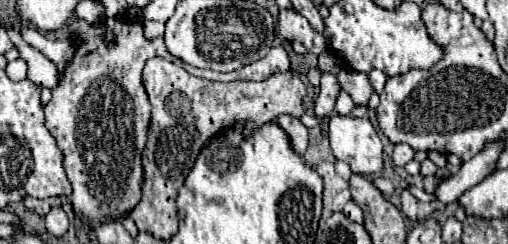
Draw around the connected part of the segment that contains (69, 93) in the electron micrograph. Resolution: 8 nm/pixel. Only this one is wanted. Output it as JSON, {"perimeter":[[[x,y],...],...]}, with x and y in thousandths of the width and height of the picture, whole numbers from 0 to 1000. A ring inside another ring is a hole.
{"perimeter":[[[250,70],[207,78],[207,102],[175,102],[163,78],[148,78],[136,102],[136,127],[152,135],[152,209],[124,291],[120,340],[104,365],[100,414],[89,430],[89,504],[124,619],[124,676],[144,758],[136,807],[144,865],[179,930],[230,906],[274,832],[281,766],[278,627],[289,586],[297,488],[297,430],[278,332],[278,291],[293,234],[325,234],[356,266],[368,299],[415,332],[518,332],[533,316],[533,299],[569,291],[569,225],[553,184],[533,193],[526,234],[498,266],[482,266],[455,299],[431,299],[376,275],[341,234],[325,201],[321,152],[301,168],[285,160],[281,102],[274,86],[258,94]],[[207,127],[226,135],[222,193],[203,176]]]}

